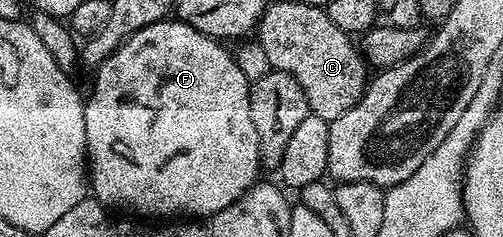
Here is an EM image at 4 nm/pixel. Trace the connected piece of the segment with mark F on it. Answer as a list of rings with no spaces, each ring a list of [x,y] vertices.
[[[166,17],[158,23],[151,24],[147,28],[142,28],[140,31],[133,33],[125,39],[120,47],[112,53],[112,55],[105,60],[98,67],[94,68],[93,75],[95,75],[95,84],[91,87],[91,96],[86,96],[83,104],[83,112],[85,113],[85,141],[87,142],[87,161],[89,164],[89,187],[93,192],[94,198],[98,199],[104,207],[108,209],[119,209],[115,207],[124,207],[124,212],[134,213],[139,217],[147,217],[143,215],[171,215],[167,217],[206,217],[217,213],[221,209],[225,209],[229,205],[233,205],[233,201],[237,201],[249,188],[254,187],[257,180],[260,178],[261,164],[259,161],[259,142],[257,141],[257,129],[253,129],[253,113],[249,109],[249,101],[251,100],[251,84],[252,80],[247,79],[245,72],[239,68],[239,63],[226,51],[224,44],[218,39],[211,39],[207,35],[202,35],[197,29],[193,29],[189,24],[184,23],[178,17]]]

